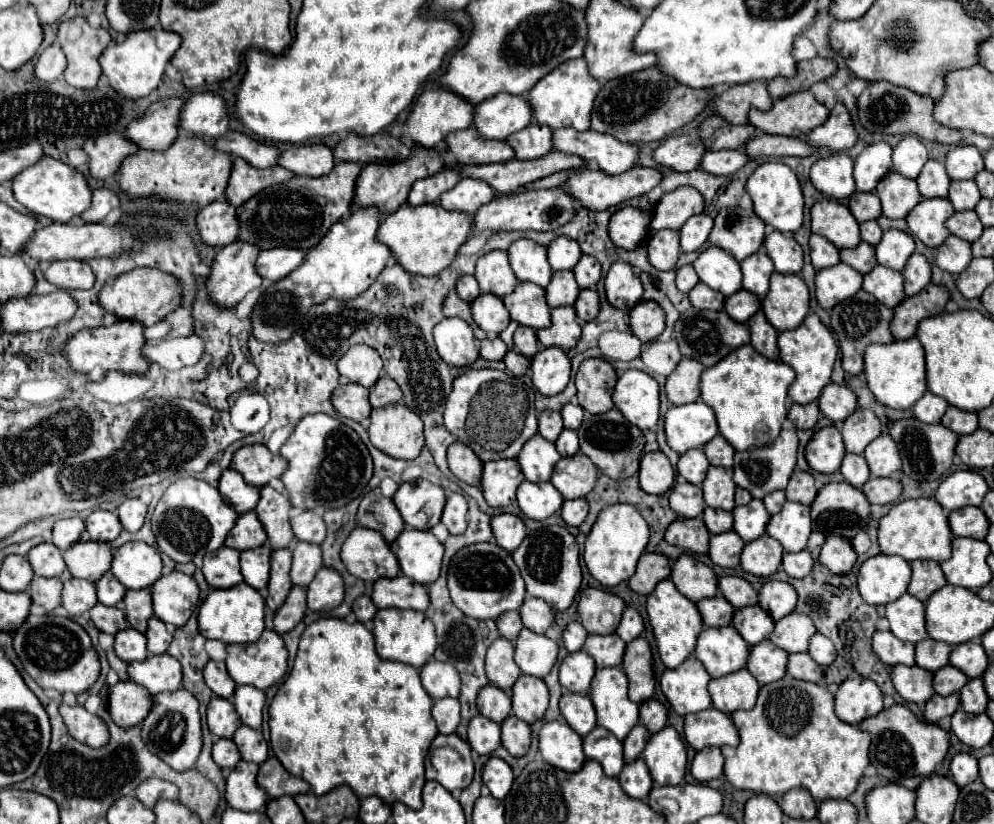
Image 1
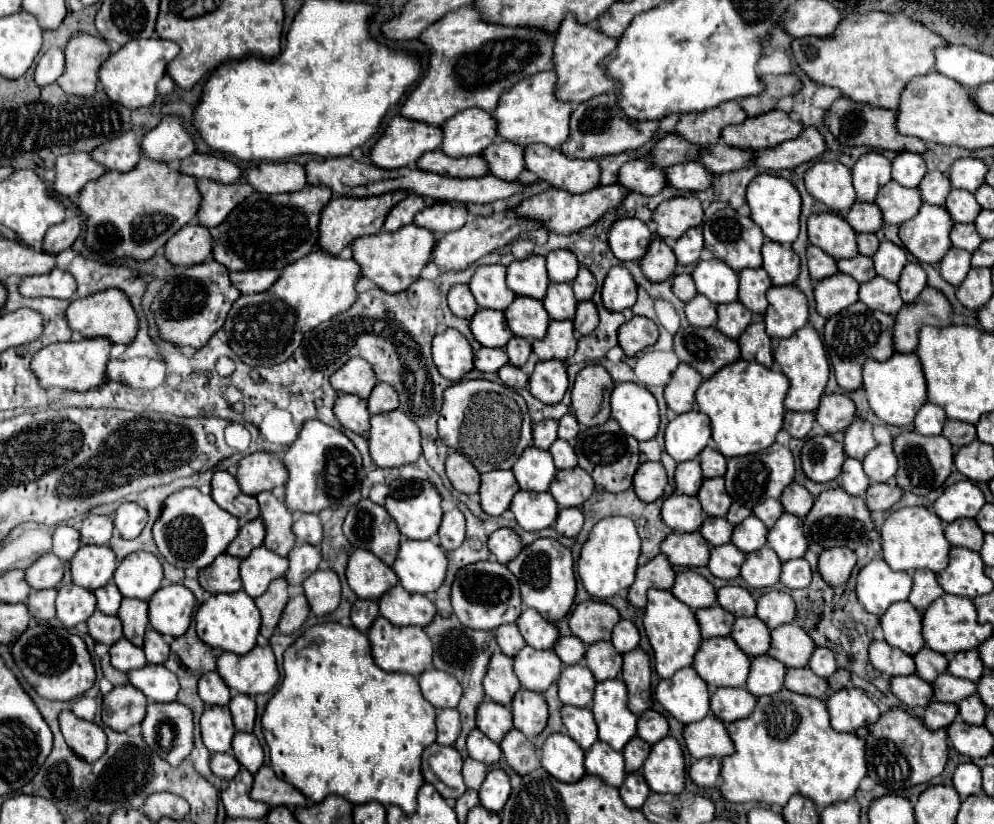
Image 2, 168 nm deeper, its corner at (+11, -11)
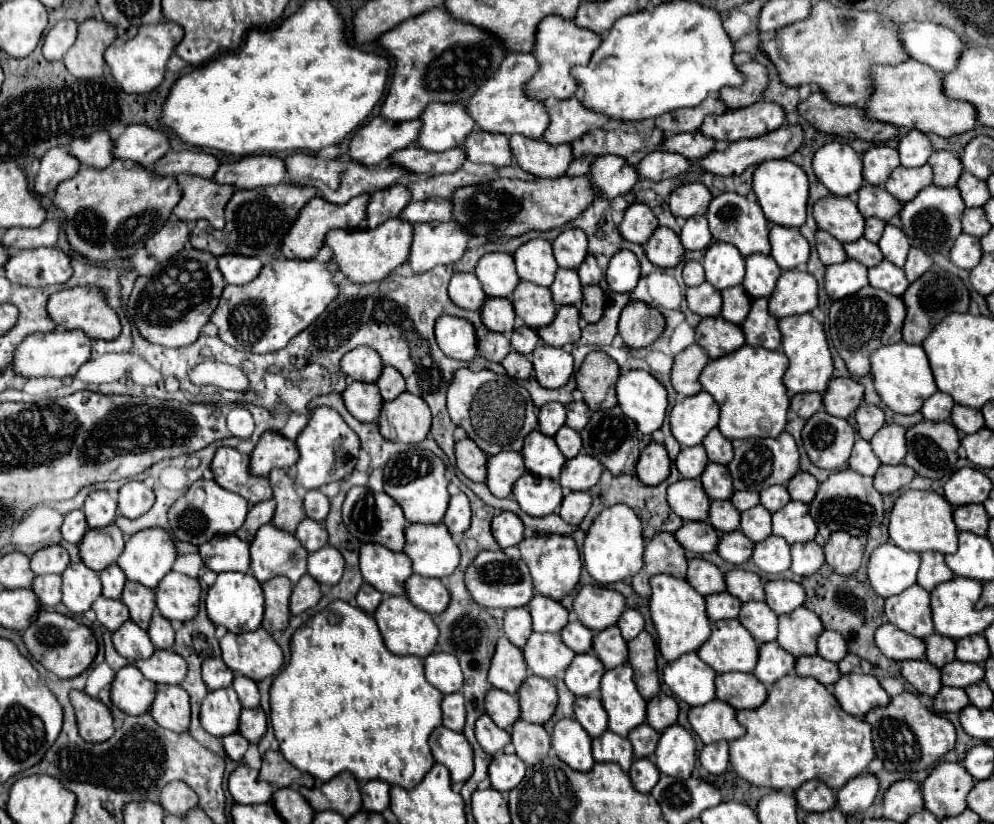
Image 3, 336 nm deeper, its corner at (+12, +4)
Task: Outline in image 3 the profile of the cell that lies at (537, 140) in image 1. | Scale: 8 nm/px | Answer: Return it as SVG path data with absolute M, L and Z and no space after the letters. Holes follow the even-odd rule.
M473 129L465 143L465 155L473 163L485 163L493 167L511 165L511 149L507 149L507 137L499 137L499 133L483 133L481 129Z

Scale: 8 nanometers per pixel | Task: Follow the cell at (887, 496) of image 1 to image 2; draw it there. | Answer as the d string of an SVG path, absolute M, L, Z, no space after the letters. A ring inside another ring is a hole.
M870 484L866 494L864 494L864 500L866 500L866 506L870 510L890 510L902 496L902 490L898 486L888 486L888 484Z

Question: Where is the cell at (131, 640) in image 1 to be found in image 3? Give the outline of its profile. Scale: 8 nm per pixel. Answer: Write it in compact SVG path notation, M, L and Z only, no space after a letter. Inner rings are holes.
M125 621L121 625L121 629L113 633L113 643L115 643L115 649L125 659L129 659L131 663L137 661L137 659L147 659L155 651L155 647L153 647L147 631L143 631L133 621Z

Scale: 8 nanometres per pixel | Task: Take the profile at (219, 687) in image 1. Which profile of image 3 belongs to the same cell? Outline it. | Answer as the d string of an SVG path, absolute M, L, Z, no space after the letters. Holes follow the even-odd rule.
M209 657L205 663L203 663L203 681L207 683L207 687L211 691L215 689L223 689L223 687L229 687L231 681L233 681L233 671L225 665L223 659L219 657Z

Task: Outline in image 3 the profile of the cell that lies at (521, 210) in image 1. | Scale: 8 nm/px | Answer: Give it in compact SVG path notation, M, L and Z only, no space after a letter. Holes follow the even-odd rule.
M455 221L415 225L407 265L415 275L419 275L437 265L455 263L465 253L469 239L471 237L467 237L467 233L463 233Z

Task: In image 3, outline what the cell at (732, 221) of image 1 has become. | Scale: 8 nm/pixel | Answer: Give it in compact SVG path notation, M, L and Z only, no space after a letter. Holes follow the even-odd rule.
M721 193L721 195L713 197L709 211L707 211L707 219L709 219L709 229L711 229L713 239L735 245L743 257L747 257L751 253L769 253L771 251L771 245L769 245L771 223L759 209L757 201L751 201L737 193Z

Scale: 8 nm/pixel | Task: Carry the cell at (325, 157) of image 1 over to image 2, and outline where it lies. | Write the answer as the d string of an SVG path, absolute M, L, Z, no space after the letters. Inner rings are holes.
M262 162L248 168L244 178L254 186L256 192L266 194L296 192L308 184L306 168L296 162Z

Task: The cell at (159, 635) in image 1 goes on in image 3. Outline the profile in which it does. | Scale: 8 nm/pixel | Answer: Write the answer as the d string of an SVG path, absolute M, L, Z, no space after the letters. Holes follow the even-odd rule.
M155 611L155 617L151 619L149 625L149 637L155 645L155 649L173 649L175 643L175 629L169 619L165 619L159 611Z

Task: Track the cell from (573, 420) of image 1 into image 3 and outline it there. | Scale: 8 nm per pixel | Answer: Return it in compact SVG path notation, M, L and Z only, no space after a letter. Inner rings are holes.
M573 401L573 403L567 405L567 425L571 429L581 431L583 425L587 425L589 415L591 415L591 411L589 411L585 401Z

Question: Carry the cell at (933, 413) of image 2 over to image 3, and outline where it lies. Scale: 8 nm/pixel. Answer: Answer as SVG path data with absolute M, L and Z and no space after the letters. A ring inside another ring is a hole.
M937 391L923 403L921 413L929 421L949 421L953 405L955 405L955 401L947 393Z

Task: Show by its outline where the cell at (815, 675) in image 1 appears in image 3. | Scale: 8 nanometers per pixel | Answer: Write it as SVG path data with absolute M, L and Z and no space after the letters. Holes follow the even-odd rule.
M803 655L803 657L799 657L797 663L795 663L795 671L797 671L797 675L817 679L825 687L837 683L837 679L841 677L841 673L837 669L837 663L831 663L831 661L823 659L823 657L819 657L819 655Z

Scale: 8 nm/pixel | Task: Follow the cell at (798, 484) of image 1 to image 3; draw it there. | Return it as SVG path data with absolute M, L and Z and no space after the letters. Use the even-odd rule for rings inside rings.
M799 471L789 483L787 483L787 491L791 493L791 497L795 501L803 501L803 503L811 503L815 493L817 493L817 479L811 475L811 473L805 473L805 471Z

